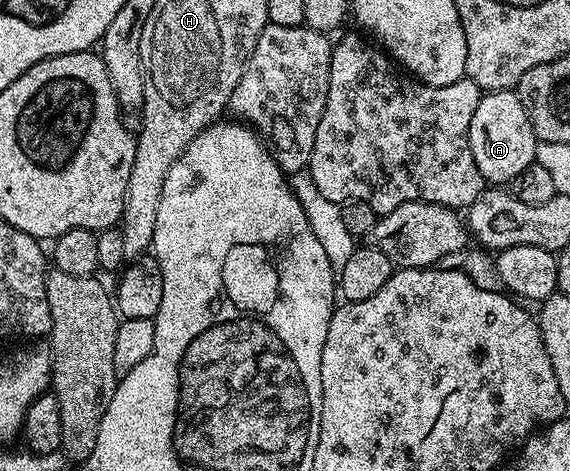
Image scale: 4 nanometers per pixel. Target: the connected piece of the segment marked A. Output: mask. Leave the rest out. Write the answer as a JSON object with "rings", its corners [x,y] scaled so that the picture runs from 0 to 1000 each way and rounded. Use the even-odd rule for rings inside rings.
{"rings":[[[902,191],[846,202],[835,242],[828,242],[823,291],[835,361],[842,361],[847,384],[860,395],[893,395],[905,369],[926,361],[926,352],[939,346],[937,329],[947,304],[926,251],[926,234],[919,234]]]}

